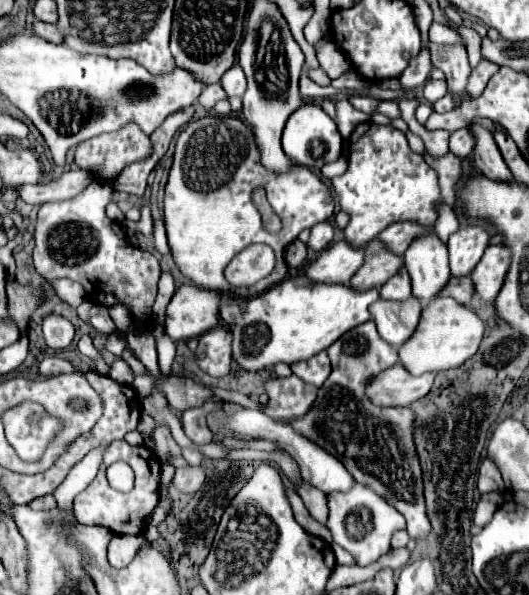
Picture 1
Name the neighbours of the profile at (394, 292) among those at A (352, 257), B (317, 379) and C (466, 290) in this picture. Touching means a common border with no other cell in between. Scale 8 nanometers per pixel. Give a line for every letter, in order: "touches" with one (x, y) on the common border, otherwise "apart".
A: apart
B: apart
C: apart

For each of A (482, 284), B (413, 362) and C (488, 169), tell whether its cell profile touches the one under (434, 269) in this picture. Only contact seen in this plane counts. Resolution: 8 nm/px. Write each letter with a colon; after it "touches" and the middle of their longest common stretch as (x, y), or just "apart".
A: apart
B: touches (430, 300)
C: apart

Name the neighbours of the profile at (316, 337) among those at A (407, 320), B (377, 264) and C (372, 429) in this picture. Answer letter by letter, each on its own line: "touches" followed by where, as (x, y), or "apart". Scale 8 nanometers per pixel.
A: touches (370, 306)
B: touches (361, 290)
C: touches (346, 332)

